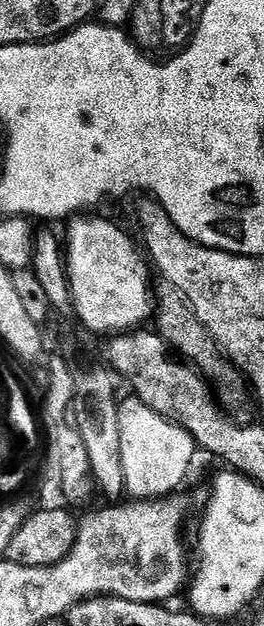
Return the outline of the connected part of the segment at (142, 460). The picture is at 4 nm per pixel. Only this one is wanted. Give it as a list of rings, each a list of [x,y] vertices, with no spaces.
[[[126,396],[119,408],[119,443],[123,451],[125,492],[133,499],[156,499],[178,492],[193,465],[193,436],[170,423],[135,396]]]

